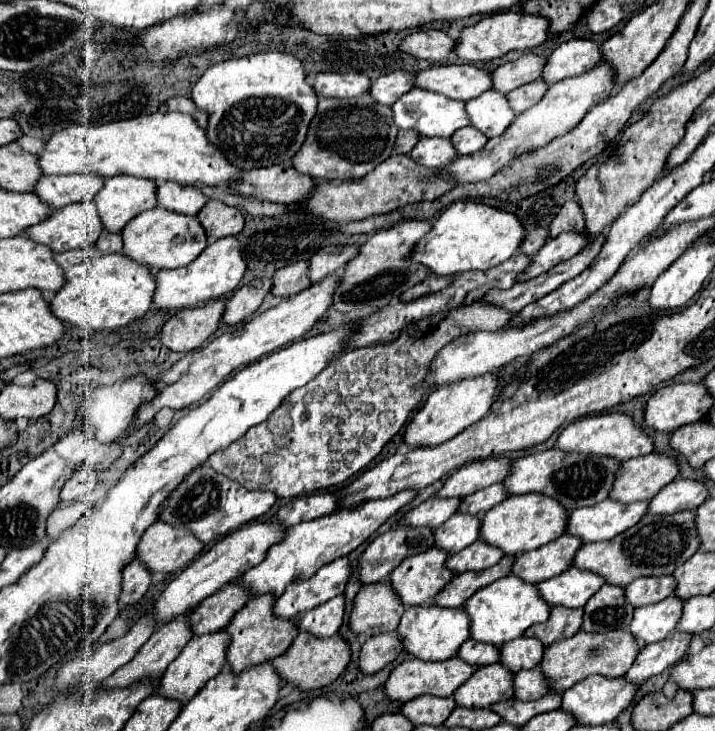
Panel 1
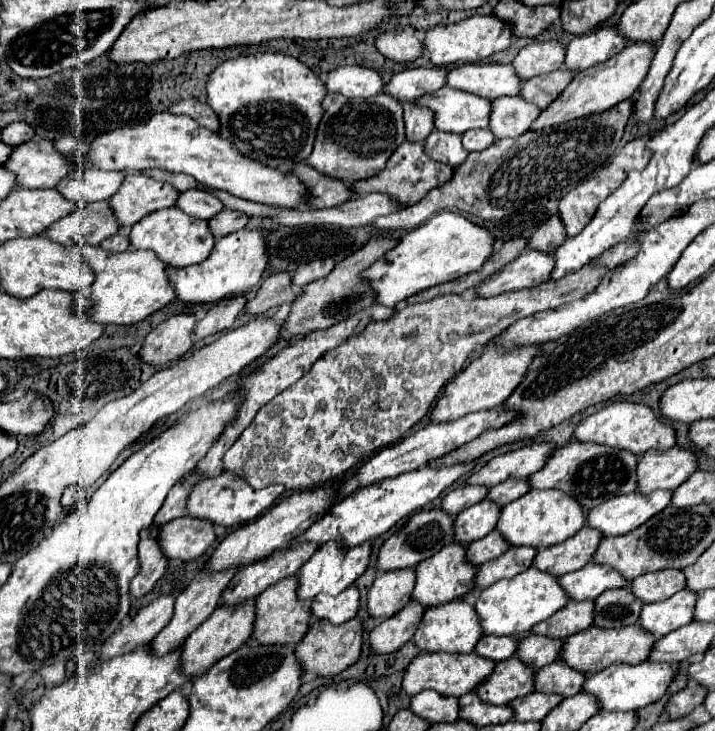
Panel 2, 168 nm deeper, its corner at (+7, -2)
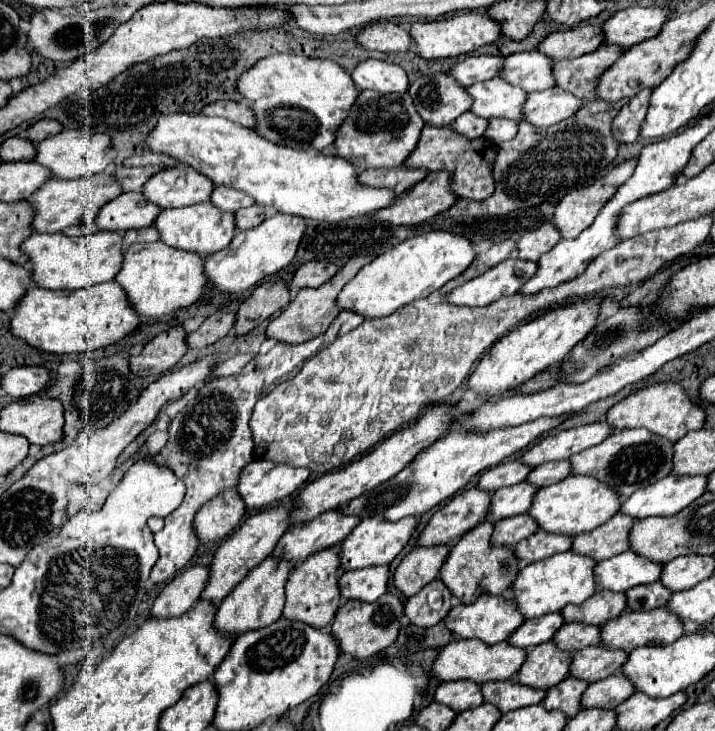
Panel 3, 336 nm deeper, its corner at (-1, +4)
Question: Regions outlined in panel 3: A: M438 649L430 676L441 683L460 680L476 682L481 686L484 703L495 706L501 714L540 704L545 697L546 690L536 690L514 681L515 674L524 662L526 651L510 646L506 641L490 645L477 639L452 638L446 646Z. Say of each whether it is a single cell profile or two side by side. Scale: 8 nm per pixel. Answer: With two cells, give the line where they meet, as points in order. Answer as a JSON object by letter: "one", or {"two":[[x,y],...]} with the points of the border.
{"A":{"two":[[513,679],[484,681],[479,684]]}}

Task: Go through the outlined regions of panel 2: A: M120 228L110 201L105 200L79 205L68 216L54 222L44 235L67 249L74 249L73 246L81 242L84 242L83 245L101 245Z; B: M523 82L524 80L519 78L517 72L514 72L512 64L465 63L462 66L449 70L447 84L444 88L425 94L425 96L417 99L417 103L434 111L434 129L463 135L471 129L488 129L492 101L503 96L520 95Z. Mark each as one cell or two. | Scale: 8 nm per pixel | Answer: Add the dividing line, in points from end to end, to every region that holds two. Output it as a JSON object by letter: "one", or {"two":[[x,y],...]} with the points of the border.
{"A":"one","B":{"two":[[446,86],[471,91],[487,97],[491,101]]}}

